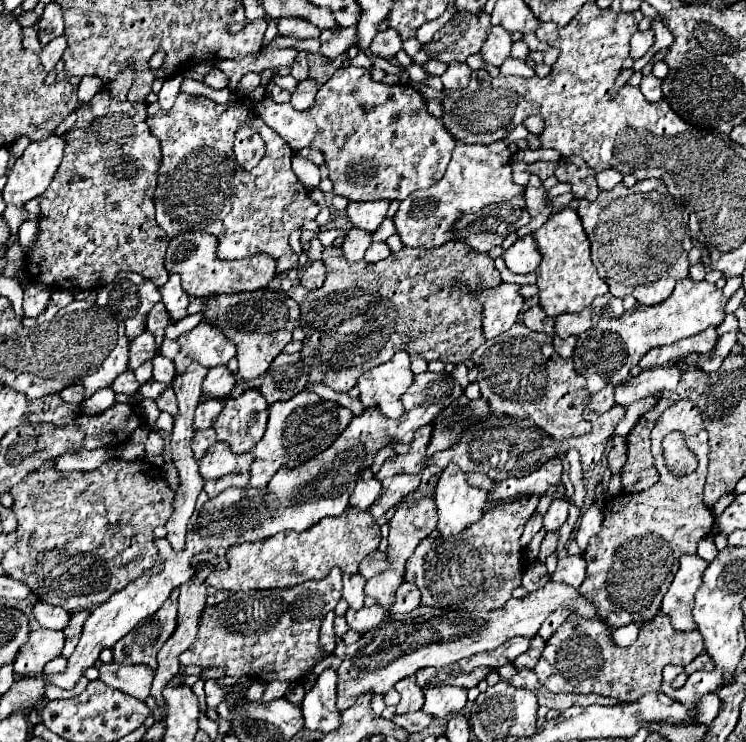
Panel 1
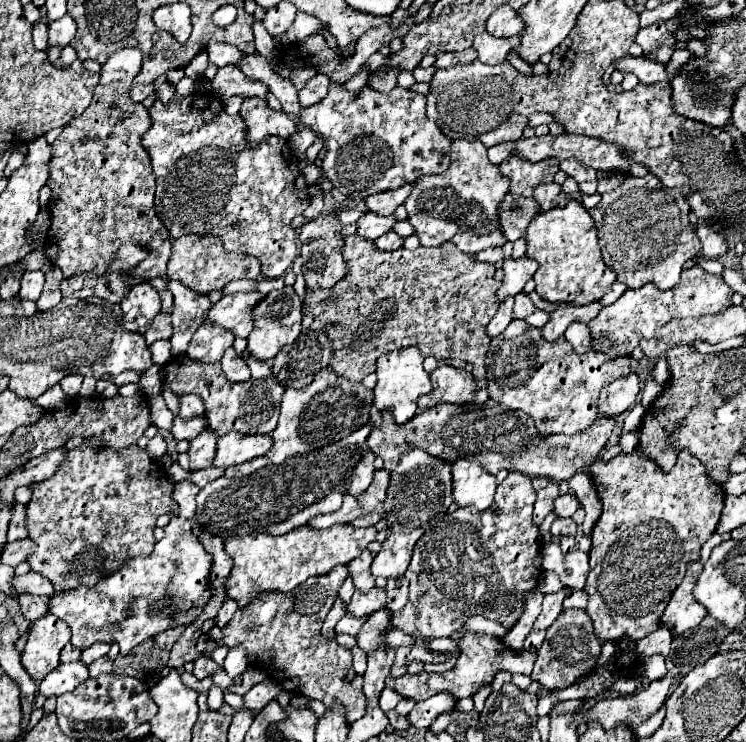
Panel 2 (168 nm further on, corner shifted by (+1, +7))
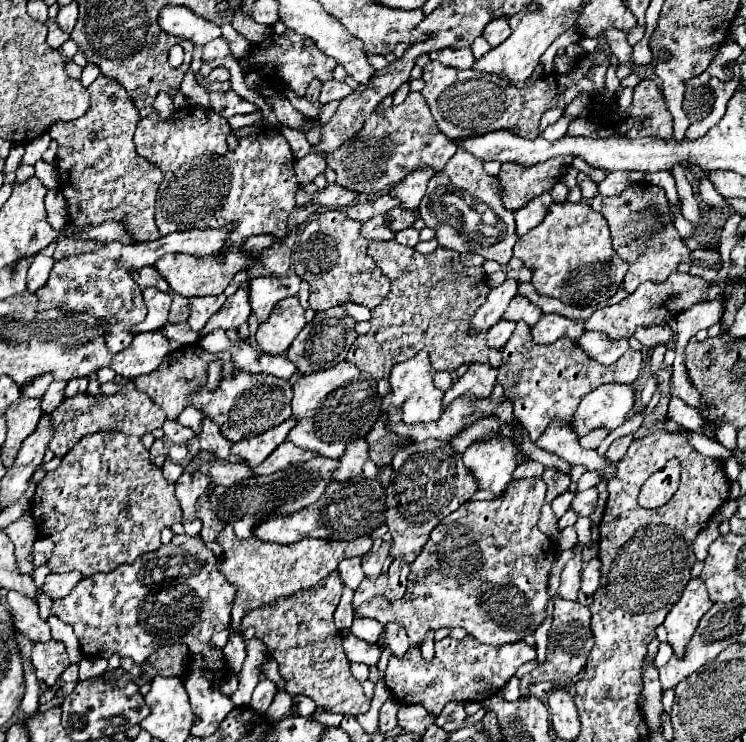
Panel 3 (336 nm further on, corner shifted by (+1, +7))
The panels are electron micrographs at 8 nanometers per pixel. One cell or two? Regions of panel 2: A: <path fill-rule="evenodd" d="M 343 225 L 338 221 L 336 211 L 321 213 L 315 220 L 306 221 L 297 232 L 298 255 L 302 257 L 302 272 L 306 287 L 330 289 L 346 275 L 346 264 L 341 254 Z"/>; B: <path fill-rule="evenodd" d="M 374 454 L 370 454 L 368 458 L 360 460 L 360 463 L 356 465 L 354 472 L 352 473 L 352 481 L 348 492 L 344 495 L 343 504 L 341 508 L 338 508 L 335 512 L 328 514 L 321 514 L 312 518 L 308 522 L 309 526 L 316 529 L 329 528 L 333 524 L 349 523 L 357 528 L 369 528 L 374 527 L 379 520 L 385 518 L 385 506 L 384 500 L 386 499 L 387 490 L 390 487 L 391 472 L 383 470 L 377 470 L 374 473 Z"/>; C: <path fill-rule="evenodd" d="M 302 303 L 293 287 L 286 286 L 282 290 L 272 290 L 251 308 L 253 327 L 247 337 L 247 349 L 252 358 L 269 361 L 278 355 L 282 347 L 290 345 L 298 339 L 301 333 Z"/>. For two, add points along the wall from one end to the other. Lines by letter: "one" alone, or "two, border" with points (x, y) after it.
A: one
B: two, border (375, 473), (369, 486), (363, 491), (357, 495), (347, 493)
C: one

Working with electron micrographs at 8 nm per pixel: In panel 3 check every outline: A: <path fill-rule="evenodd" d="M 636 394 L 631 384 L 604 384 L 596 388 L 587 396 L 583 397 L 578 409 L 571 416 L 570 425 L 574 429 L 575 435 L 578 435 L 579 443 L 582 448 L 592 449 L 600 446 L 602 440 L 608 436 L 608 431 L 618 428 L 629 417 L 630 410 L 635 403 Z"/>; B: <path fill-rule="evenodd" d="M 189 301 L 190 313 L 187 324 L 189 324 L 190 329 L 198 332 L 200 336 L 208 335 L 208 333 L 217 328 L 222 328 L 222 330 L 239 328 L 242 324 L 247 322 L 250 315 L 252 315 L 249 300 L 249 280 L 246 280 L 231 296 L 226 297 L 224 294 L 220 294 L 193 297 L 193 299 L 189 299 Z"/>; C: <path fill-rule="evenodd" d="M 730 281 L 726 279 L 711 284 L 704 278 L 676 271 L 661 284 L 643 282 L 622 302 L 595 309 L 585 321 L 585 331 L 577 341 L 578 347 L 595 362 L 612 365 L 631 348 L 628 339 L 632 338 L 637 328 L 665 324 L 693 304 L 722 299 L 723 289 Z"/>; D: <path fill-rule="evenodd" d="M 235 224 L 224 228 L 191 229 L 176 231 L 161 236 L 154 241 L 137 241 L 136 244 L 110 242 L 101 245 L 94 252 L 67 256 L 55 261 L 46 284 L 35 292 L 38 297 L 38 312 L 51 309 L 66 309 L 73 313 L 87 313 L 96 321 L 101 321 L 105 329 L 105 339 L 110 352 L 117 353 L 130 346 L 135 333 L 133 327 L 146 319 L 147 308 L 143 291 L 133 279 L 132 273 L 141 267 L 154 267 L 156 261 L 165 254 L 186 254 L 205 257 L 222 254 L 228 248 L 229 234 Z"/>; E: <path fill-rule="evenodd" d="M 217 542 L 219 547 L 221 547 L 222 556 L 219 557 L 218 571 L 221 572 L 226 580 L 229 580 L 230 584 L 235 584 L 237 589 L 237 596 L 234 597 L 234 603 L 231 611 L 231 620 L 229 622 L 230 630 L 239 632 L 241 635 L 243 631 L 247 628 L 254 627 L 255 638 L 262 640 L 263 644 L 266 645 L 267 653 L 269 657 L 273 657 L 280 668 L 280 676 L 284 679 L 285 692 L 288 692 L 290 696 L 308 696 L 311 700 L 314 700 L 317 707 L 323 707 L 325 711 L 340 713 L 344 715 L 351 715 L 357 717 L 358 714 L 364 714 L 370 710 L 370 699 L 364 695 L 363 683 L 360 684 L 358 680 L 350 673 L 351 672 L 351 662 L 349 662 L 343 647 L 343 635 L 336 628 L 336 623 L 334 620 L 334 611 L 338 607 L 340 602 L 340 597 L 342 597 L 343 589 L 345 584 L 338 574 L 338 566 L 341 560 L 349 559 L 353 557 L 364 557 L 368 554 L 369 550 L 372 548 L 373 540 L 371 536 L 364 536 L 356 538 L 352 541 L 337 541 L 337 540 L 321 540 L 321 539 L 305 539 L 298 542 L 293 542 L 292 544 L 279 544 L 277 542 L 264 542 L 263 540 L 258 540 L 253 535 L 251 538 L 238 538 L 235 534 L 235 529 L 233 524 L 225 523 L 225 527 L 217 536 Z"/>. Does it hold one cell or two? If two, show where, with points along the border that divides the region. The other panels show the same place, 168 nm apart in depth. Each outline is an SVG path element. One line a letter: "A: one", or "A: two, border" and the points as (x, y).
A: two, border (607, 431), (603, 427), (594, 428), (579, 438)
B: two, border (227, 297), (221, 308), (198, 332)
C: two, border (585, 331), (595, 330), (605, 333), (609, 337), (625, 337), (627, 339)
D: one
E: two, border (336, 571), (332, 571), (305, 589), (252, 609), (242, 619), (241, 626), (244, 629)

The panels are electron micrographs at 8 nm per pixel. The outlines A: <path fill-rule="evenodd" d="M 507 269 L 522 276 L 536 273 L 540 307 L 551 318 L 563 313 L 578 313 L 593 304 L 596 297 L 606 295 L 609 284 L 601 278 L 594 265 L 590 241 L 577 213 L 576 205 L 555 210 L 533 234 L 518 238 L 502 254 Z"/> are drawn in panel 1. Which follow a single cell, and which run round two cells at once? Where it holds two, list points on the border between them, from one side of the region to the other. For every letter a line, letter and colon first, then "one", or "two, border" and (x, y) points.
A: two, border (532, 234), (535, 247), (541, 257), (534, 272)

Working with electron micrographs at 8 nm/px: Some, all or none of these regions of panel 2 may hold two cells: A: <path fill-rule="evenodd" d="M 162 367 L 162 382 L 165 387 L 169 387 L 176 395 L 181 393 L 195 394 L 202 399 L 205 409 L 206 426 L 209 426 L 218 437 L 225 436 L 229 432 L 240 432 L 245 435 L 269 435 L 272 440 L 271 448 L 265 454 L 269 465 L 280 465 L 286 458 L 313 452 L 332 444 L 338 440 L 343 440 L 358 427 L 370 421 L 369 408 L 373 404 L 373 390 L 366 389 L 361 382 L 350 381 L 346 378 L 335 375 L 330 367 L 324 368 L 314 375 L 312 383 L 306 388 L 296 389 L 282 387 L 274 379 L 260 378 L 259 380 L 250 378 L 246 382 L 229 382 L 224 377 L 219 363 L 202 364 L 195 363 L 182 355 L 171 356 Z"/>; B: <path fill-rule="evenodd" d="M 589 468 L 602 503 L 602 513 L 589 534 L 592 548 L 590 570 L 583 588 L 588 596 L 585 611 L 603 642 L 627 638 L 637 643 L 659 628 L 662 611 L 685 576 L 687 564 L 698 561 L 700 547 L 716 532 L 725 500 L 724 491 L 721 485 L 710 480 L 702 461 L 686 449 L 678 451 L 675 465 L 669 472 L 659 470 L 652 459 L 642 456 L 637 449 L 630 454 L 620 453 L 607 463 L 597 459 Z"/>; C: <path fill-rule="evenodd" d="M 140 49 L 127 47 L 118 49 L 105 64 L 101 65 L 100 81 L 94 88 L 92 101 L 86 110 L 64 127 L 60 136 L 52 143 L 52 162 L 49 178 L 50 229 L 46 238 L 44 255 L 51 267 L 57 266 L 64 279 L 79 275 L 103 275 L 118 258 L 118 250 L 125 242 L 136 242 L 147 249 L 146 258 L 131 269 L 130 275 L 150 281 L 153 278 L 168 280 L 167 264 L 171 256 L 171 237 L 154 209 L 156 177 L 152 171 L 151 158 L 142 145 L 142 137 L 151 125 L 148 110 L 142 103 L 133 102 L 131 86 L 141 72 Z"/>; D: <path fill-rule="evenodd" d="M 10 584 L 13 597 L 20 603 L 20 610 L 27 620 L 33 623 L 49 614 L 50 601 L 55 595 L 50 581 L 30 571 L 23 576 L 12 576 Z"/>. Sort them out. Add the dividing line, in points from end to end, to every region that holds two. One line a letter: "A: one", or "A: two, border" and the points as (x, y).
A: two, border (285, 387), (280, 400), (278, 418), (269, 435)
B: one
C: one
D: two, border (52, 595), (23, 593), (16, 598)

